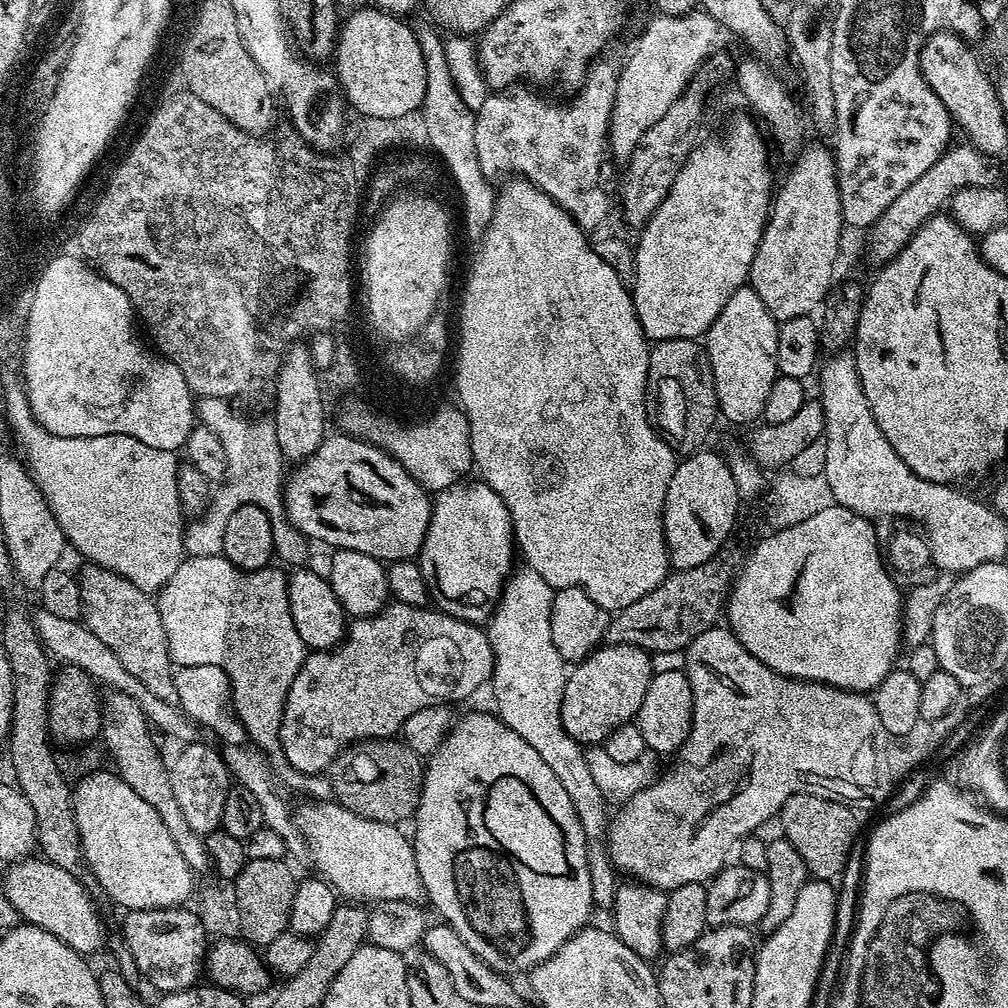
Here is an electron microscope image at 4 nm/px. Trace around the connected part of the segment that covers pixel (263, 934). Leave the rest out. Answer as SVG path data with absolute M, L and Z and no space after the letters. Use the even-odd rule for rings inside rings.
M249 860L236 876L234 895L241 918L240 931L243 939L253 946L267 946L277 940L282 933L289 931L290 906L294 906L294 890L298 883L298 876L295 876L286 865L284 860Z

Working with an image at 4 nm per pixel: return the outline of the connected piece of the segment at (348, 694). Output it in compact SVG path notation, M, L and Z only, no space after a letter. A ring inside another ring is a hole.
M389 602L385 604L382 611L375 612L372 616L361 616L353 619L347 625L344 639L336 647L327 650L312 650L305 655L304 665L300 667L299 674L294 678L284 703L284 713L280 723L280 752L288 759L286 764L289 768L305 772L307 775L327 773L345 748L366 740L387 740L395 737L403 729L406 718L410 718L410 714L418 714L418 710L437 706L452 706L455 705L455 700L464 700L467 696L474 695L483 684L485 687L491 681L495 665L496 659L494 658L492 643L487 631L481 625L470 624L465 620L455 620L452 616L446 615L445 612L433 610L428 606L419 608L409 604Z

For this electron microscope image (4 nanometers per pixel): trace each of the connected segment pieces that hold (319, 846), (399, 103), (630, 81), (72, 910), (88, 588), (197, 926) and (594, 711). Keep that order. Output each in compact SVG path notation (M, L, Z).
M309 799L306 804L295 805L294 819L296 828L304 839L307 855L312 855L316 868L321 877L327 880L337 893L348 902L366 902L375 906L387 900L407 900L420 902L425 899L422 878L418 874L418 862L416 861L416 849L413 841L408 840L399 831L397 825L378 822L370 818L362 818L350 810L346 810L341 804L327 800Z
M375 6L357 7L347 13L348 21L338 28L334 49L334 75L345 101L361 112L361 117L396 119L408 114L426 94L426 64L419 49L417 33L403 24L399 15Z
M695 10L681 16L654 15L636 40L636 49L620 71L616 102L611 114L609 151L627 161L631 159L642 135L654 126L680 95L688 89L692 77L704 67L704 61L713 55L712 47L722 35L719 24L708 12Z
M43 858L17 860L5 868L8 869L4 872L2 891L18 910L23 923L33 924L54 934L54 938L66 942L66 946L81 954L96 952L105 947L104 924L79 875L67 872Z
M89 563L84 576L79 577L80 593L84 599L82 620L90 631L114 650L118 662L141 680L158 698L176 702L180 692L175 689L172 655L166 642L166 630L162 626L162 614L155 599L149 593L138 590L134 582L122 578L117 572L99 564Z
M188 906L129 911L122 930L123 942L133 955L143 979L157 988L157 993L181 992L193 987L206 968L210 936L195 911Z
M604 644L591 652L584 660L575 665L576 668L567 673L562 694L562 726L570 738L574 738L582 746L600 746L604 739L624 724L633 723L642 706L642 698L646 698L646 686L650 686L654 675L653 657L629 644Z

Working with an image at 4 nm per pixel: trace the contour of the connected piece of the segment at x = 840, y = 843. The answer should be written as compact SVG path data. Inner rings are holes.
M799 792L790 798L779 810L778 821L783 839L789 840L796 847L798 854L806 862L809 873L817 880L829 882L843 877L850 854L856 845L856 816L847 804L822 798L818 794Z

